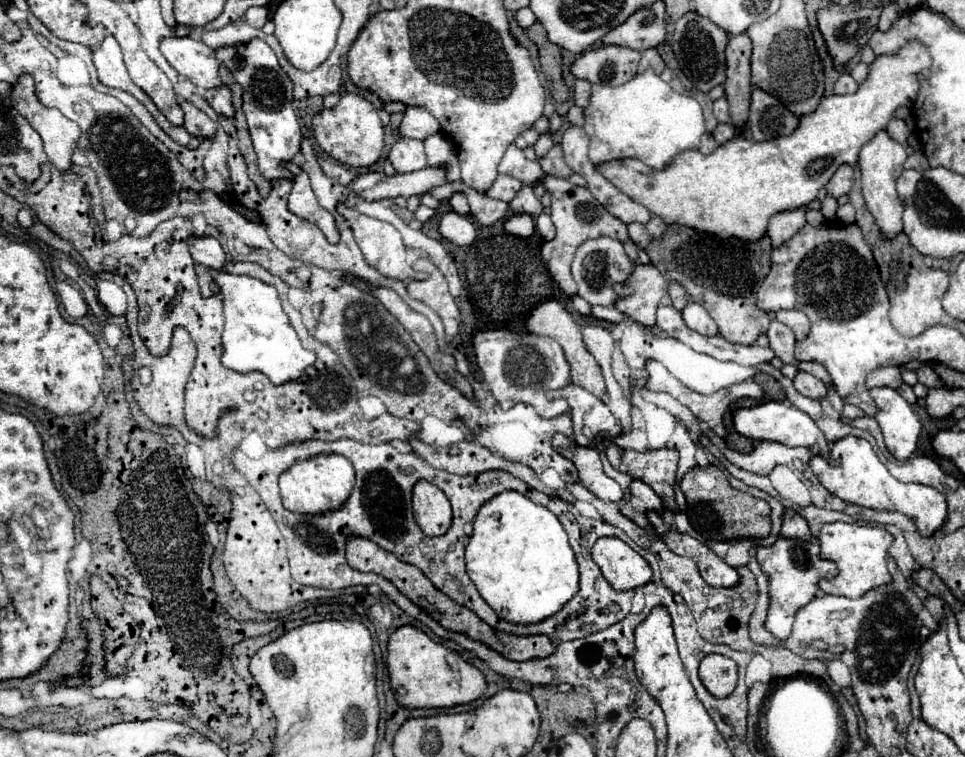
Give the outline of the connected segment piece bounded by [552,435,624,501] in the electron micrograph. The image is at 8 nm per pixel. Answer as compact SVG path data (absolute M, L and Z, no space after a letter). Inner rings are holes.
M554 435L552 445L560 455L564 455L566 459L570 459L576 465L580 481L598 499L620 501L624 497L622 487L602 471L602 461L600 461L600 455L596 449L580 447L566 435Z

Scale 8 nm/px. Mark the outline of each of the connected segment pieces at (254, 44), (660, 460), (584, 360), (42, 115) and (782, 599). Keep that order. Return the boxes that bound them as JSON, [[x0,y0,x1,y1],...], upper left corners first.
[[216,39,302,179],[606,445,678,511],[526,301,606,399],[10,75,82,171],[756,537,838,641]]

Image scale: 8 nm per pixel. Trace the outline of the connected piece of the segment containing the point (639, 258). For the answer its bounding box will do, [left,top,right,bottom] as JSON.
[624,241,650,265]

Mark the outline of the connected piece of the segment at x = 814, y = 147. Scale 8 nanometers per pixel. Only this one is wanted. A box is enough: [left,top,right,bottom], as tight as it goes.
[600,41,932,241]

